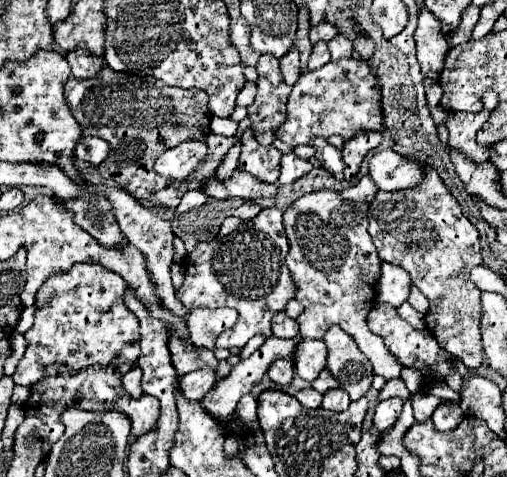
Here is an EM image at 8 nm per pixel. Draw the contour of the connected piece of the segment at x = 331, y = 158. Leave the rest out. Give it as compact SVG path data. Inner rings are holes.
M313 140L311 146L317 148L315 158L321 162L321 166L331 172L337 180L345 180L343 178L343 160L341 160L341 152L337 148L333 148L327 140Z

